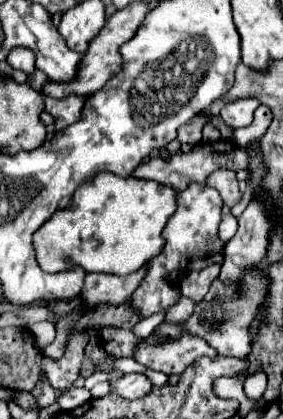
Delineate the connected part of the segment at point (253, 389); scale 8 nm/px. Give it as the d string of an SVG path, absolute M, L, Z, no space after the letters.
M254 371L254 373L250 373L248 377L246 377L246 381L244 381L244 393L246 393L246 397L250 397L250 399L254 399L254 401L258 401L262 395L264 395L264 389L266 389L266 373L264 371Z

